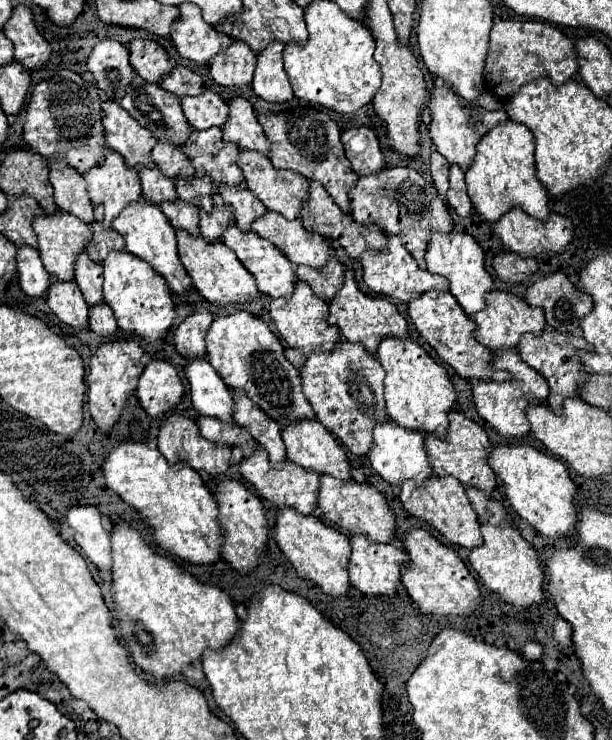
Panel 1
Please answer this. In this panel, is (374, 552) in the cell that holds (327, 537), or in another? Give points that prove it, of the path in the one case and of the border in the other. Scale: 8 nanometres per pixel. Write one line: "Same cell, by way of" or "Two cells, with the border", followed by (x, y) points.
Two cells, with the border (347, 534), (348, 541), (351, 547), (351, 555), (349, 556), (348, 563), (349, 584), (351, 588)

